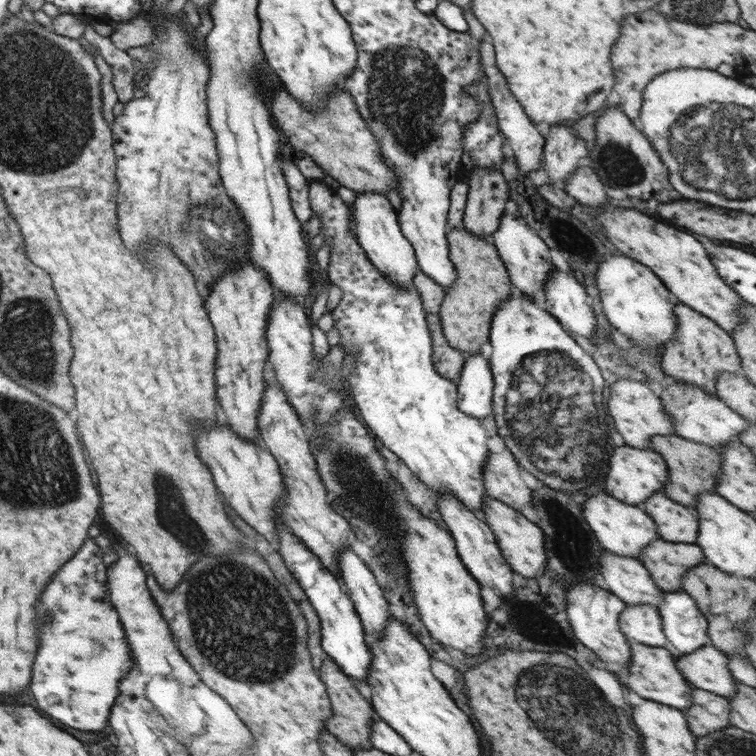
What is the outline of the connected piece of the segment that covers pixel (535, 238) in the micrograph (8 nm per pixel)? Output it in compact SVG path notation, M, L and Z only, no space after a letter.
M518 211L512 215L504 212L500 217L499 227L491 235L499 257L507 268L512 286L533 300L538 292L542 292L545 282L549 279L549 272L558 269L550 257L549 246L528 226Z

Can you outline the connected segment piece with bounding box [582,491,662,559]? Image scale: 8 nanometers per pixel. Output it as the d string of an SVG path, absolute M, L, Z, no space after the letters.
M600 491L586 499L582 505L584 520L594 532L601 546L611 553L637 559L641 550L654 539L662 539L657 533L655 522L640 506L632 506Z

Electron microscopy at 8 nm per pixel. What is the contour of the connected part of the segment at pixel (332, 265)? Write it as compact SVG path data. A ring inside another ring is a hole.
M310 181L307 185L310 208L321 222L323 239L332 245L327 269L329 284L338 286L343 292L331 314L333 328L340 333L339 345L342 346L342 351L345 355L356 357L356 374L345 381L355 404L354 410L378 443L402 459L420 482L427 484L437 494L455 494L467 509L481 518L483 500L487 496L482 472L491 452L487 445L487 432L477 418L459 410L457 383L442 378L435 370L429 326L416 287L413 284L407 289L397 287L370 262L350 230L348 206L336 191L322 181Z

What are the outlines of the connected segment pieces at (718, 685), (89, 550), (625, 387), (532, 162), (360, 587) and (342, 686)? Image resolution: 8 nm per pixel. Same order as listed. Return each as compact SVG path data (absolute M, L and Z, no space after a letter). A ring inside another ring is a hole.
M714 645L703 646L690 654L674 652L677 669L699 689L730 698L736 690L730 660Z
M95 539L86 540L77 552L78 556L71 558L66 566L58 572L58 578L46 586L46 594L42 594L42 602L38 602L38 618L44 614L52 614L52 622L40 622L40 640L38 640L38 666L34 666L34 686L30 692L36 704L50 714L52 718L60 720L66 726L78 730L102 730L108 722L117 698L120 696L120 680L129 673L133 665L133 654L125 637L124 627L121 625L118 610L107 598L106 581L108 568L102 560L104 546Z
M616 380L610 386L610 396L608 396L608 415L612 417L612 422L616 430L620 432L626 445L638 447L639 449L650 449L651 438L656 435L674 435L674 425L672 417L666 413L660 396L657 396L657 389L652 385L636 380Z
M479 41L480 62L486 76L487 90L493 111L497 117L497 126L500 132L506 135L510 142L512 150L515 152L515 160L519 164L521 171L524 171L527 176L531 170L538 170L543 162L543 146L545 138L538 132L530 117L525 113L522 105L514 98L507 85L505 76L500 72L495 61L495 48L490 42Z
M350 547L337 556L337 561L340 581L353 602L365 634L370 638L383 637L390 615L386 606L388 602L374 574Z
M327 656L324 659L318 675L325 684L331 702L331 715L325 720L326 730L352 750L371 749L373 746L369 726L374 720L372 719L374 718L374 713L372 713L374 710L371 703L350 683L348 676L342 672L332 657Z

